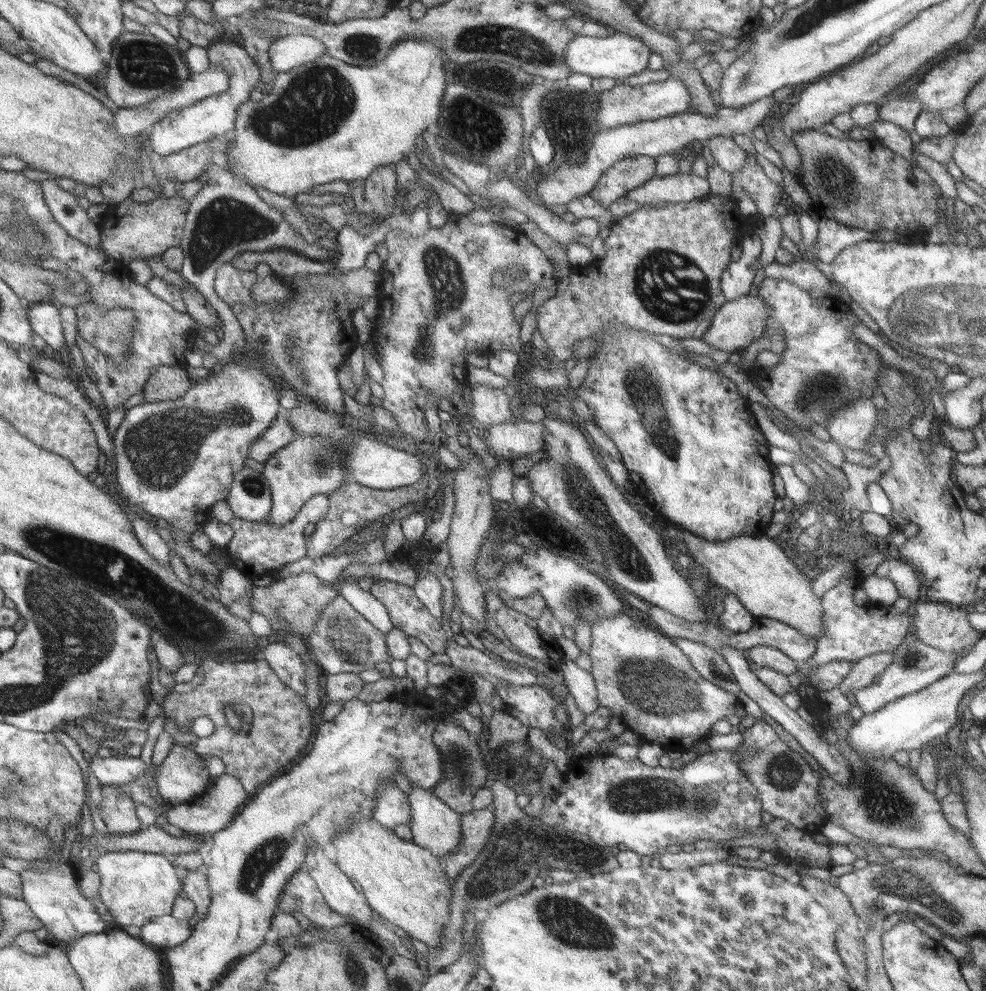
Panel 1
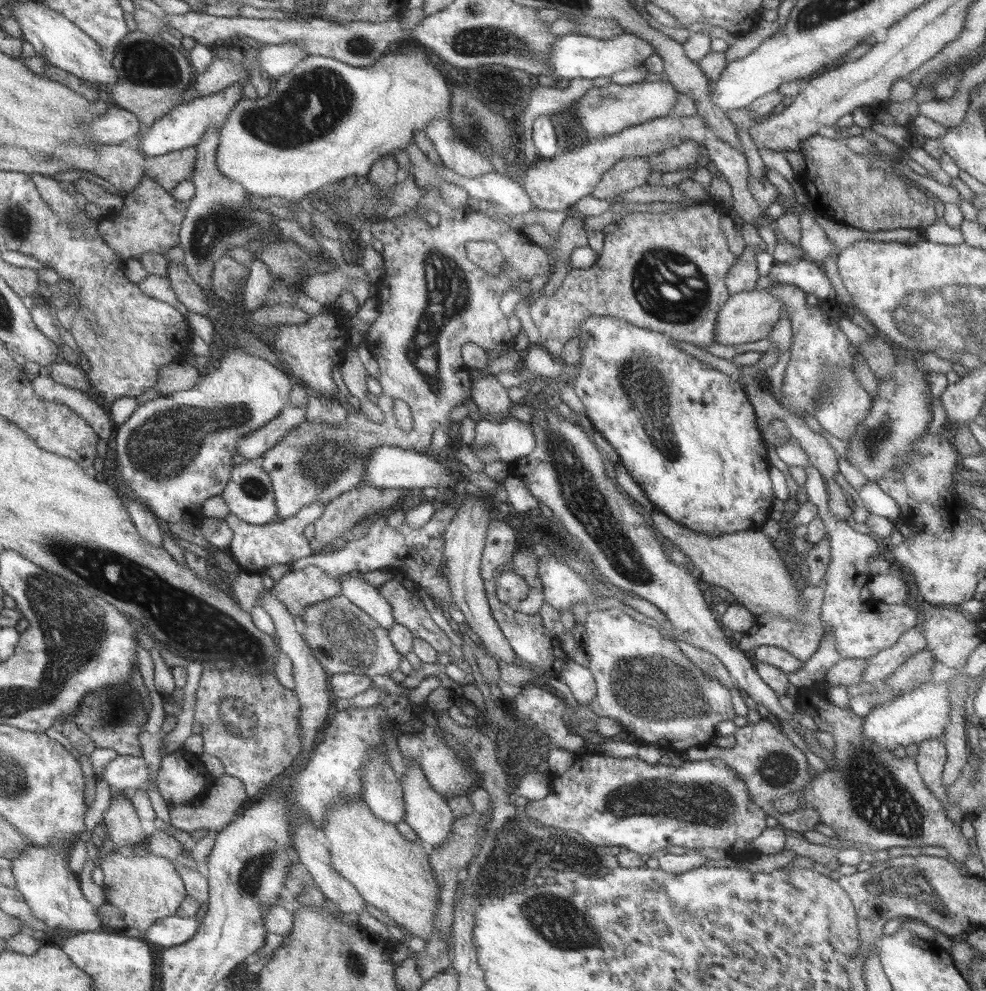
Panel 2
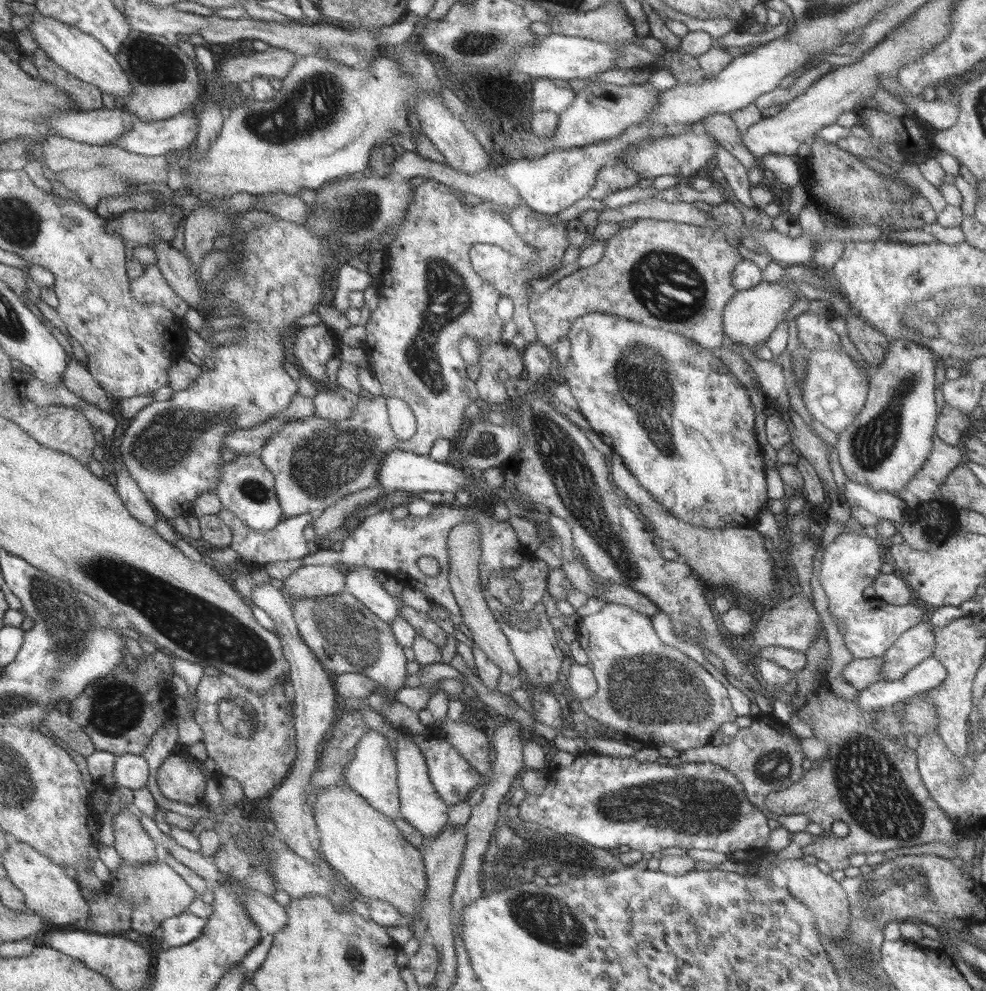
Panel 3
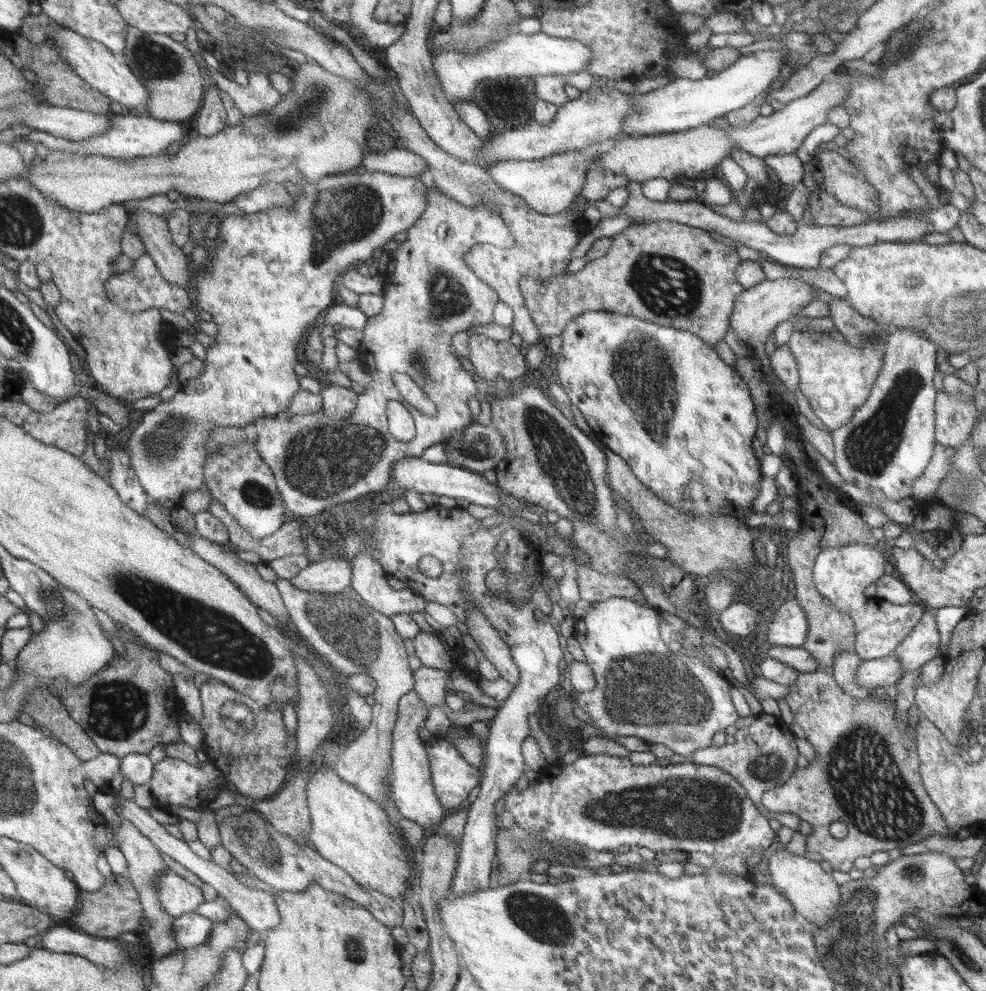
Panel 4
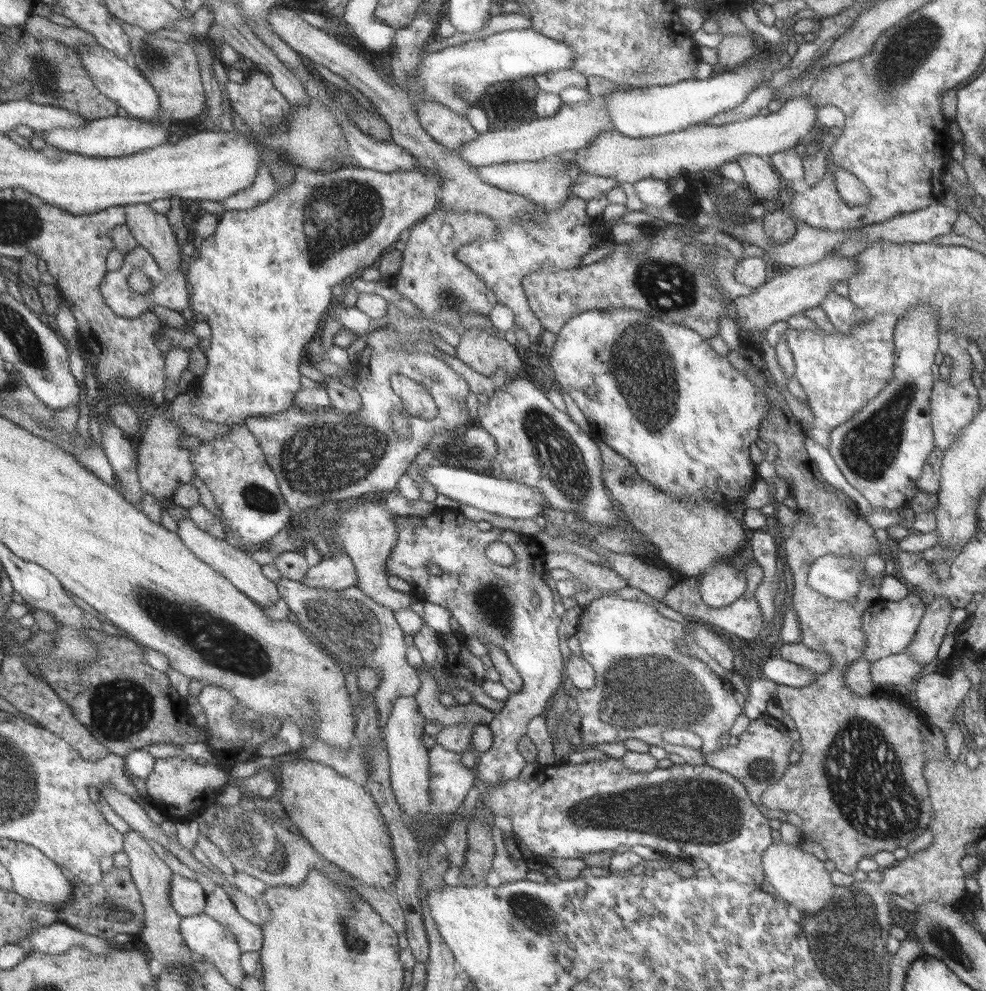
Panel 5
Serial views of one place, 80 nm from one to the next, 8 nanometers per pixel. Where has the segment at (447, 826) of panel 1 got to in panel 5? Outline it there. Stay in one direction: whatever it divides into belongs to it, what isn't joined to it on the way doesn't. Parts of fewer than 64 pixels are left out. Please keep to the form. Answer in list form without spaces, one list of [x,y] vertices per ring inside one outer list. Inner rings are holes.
[[[413,696],[395,698],[392,712],[384,728],[384,745],[387,749],[390,782],[395,793],[395,799],[407,816],[419,816],[421,812],[432,811],[431,794],[428,794],[428,784],[431,784],[431,772],[428,772],[428,748],[422,744],[422,728],[424,716],[420,713],[417,699]]]

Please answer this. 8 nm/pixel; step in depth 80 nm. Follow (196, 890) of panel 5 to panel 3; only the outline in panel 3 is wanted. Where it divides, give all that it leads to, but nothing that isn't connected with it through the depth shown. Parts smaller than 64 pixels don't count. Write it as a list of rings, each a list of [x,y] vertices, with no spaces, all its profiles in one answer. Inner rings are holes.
[[[164,857],[154,863],[146,863],[146,866],[130,866],[130,863],[122,859],[120,868],[110,872],[106,886],[114,888],[110,890],[112,895],[124,897],[132,903],[131,930],[141,935],[155,934],[164,920],[188,912],[188,906],[194,902],[194,898],[199,897]]]

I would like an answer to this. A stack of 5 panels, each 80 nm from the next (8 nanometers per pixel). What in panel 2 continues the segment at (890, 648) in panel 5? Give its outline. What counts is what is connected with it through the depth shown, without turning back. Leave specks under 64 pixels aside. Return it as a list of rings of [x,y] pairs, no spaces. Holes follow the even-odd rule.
[[[814,466],[805,469],[807,481],[802,485],[803,499],[814,503],[818,509],[818,518],[822,519],[828,534],[831,548],[829,564],[827,566],[827,585],[823,596],[821,619],[823,627],[831,626],[831,632],[823,634],[821,644],[814,654],[798,672],[790,674],[789,679],[797,688],[810,686],[814,682],[822,682],[825,672],[834,667],[844,658],[869,659],[881,650],[894,646],[894,643],[911,628],[918,624],[920,613],[913,605],[886,605],[873,600],[862,601],[860,589],[868,582],[871,573],[868,560],[878,557],[879,539],[873,535],[860,534],[852,530],[844,520],[836,520],[829,511],[829,494],[825,478]]]

